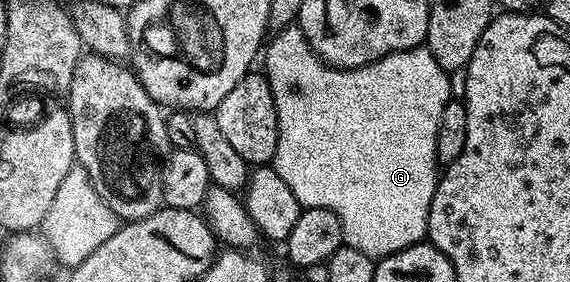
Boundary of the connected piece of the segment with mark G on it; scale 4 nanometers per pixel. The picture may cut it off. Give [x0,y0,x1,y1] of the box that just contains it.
[262,25,453,261]

